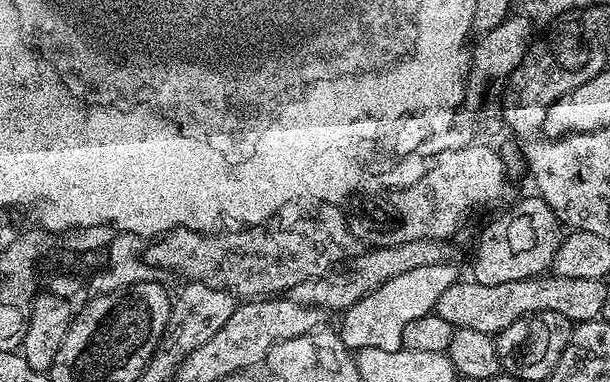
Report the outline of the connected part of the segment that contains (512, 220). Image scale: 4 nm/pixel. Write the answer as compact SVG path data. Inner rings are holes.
M537 195L518 201L507 213L486 225L474 253L473 280L485 285L512 283L547 272L560 244L560 222L548 203Z

